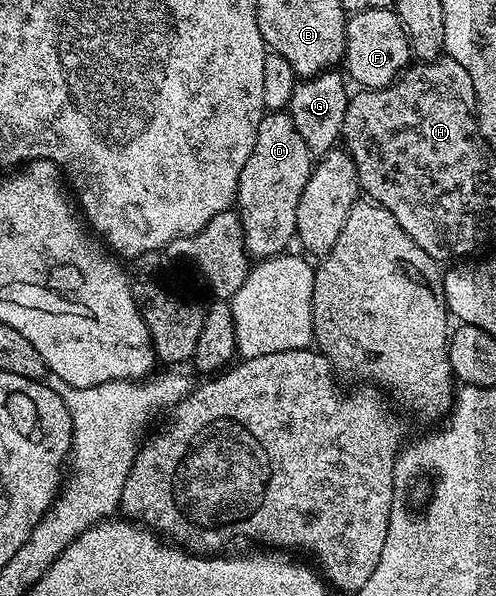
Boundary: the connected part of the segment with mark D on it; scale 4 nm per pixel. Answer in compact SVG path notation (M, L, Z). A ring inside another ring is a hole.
M289 111L265 113L256 134L256 146L240 170L236 211L244 230L244 246L255 261L285 253L296 236L296 206L310 177L312 157Z

